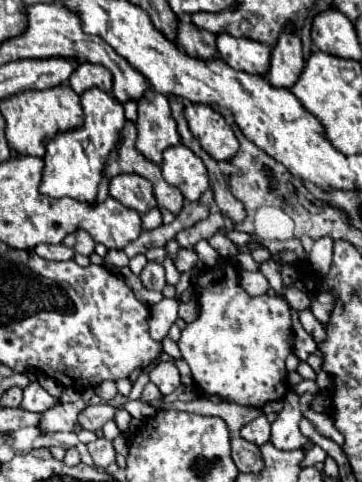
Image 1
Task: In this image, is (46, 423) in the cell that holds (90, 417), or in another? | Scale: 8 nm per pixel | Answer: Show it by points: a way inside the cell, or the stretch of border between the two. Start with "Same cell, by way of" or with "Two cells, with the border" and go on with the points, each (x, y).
Two cells, with the border (80, 429), (80, 427), (78, 427), (77, 424), (77, 418), (78, 415), (88, 406), (88, 403)

